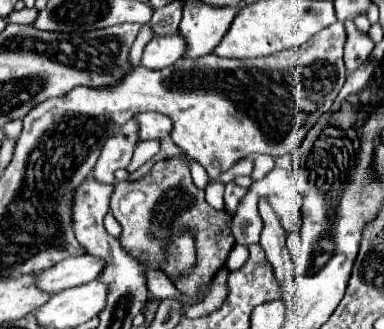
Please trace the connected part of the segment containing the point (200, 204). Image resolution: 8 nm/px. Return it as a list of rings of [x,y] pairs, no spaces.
[[[181,158],[157,162],[153,170],[137,182],[119,182],[111,194],[111,214],[121,224],[121,244],[129,250],[139,262],[149,262],[153,268],[161,268],[165,256],[163,248],[169,238],[169,230],[187,228],[197,244],[197,266],[189,276],[179,278],[175,284],[179,292],[187,294],[193,300],[199,300],[213,280],[213,276],[225,266],[235,238],[231,234],[231,218],[227,210],[215,210],[205,200],[205,190],[193,184],[189,164]]]

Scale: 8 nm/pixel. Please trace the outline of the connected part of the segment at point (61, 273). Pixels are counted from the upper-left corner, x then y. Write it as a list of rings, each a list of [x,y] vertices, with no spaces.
[[[81,254],[81,256],[65,258],[53,268],[39,272],[37,286],[49,294],[55,294],[55,292],[95,280],[103,272],[103,268],[105,268],[105,260],[97,256]]]

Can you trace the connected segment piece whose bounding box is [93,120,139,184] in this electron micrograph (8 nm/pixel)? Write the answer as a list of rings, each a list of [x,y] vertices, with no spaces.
[[[129,120],[125,126],[121,126],[121,132],[109,136],[109,142],[105,142],[103,152],[93,168],[93,176],[105,184],[115,184],[113,172],[117,168],[125,168],[131,162],[131,154],[137,144],[137,122]]]

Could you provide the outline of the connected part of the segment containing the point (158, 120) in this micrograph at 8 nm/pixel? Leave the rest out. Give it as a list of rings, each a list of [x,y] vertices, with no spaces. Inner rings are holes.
[[[141,112],[135,116],[135,120],[139,122],[141,140],[163,140],[171,134],[173,128],[169,116],[157,112]]]

